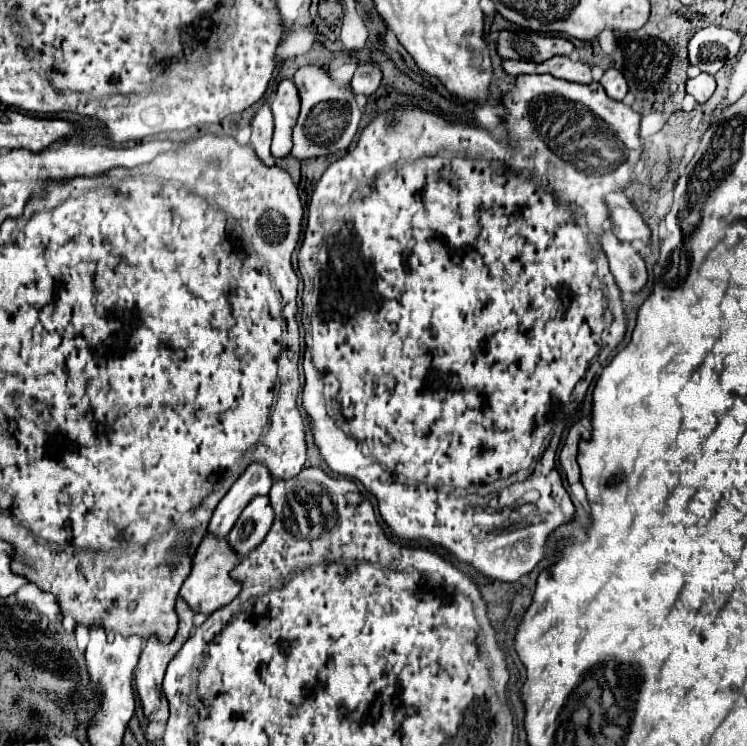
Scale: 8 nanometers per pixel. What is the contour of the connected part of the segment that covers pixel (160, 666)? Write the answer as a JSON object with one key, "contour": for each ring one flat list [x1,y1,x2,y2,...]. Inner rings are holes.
{"contour":[[176,603,176,615,180,619,178,623,178,633,176,637,168,643,168,645,162,645,156,637,150,637,146,647,142,649,142,655,140,655,140,661,136,665,136,671,134,671,134,681,136,681,136,691,138,691,138,697,140,697,140,703,142,703,142,709,144,709,144,715,150,723,162,723,168,719,168,701,164,699,162,695,162,679,164,679,164,671,168,667,168,663,172,661,172,657,180,651,180,647,184,645,184,641,188,639,190,635,190,629,192,629,192,617,194,617,194,611,186,607,186,603]]}

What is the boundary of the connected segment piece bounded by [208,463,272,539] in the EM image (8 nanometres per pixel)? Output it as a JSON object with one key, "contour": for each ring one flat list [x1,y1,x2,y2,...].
{"contour":[[252,463,244,471,244,475,232,485,232,489,224,495,224,499,216,505,212,519,208,523,208,533,212,533,216,539,224,539,234,527,240,513,244,511,244,507,256,495,268,495,270,487,272,479,268,469,260,463]]}

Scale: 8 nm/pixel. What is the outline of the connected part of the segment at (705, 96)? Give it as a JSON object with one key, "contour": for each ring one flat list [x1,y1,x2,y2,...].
{"contour":[[700,73,698,77,688,79,688,83,686,83,686,93,692,95,696,99,696,103,706,103,712,97,714,89,716,89,716,81,708,73]]}

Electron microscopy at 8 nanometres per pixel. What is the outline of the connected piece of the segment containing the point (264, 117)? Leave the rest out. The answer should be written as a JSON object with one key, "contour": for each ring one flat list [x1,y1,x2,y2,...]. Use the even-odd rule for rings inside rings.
{"contour":[[264,103,256,117,252,119,252,147,256,151,256,155,260,157,260,161,264,165,276,165,276,159,272,157,270,153,270,141,272,141,272,111,270,111,270,105]]}

